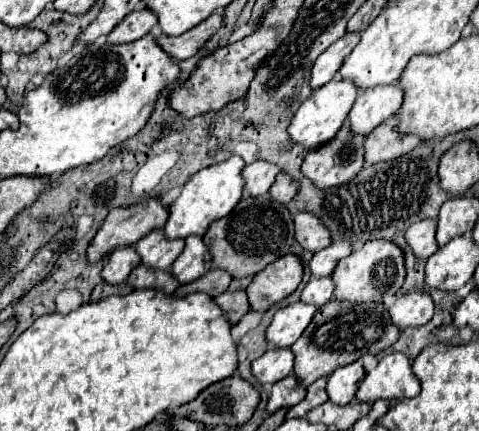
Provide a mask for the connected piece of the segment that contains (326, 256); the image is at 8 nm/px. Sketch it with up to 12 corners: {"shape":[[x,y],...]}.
{"shape":[[346,241],[314,253],[310,273],[330,277],[342,257],[352,253]]}

